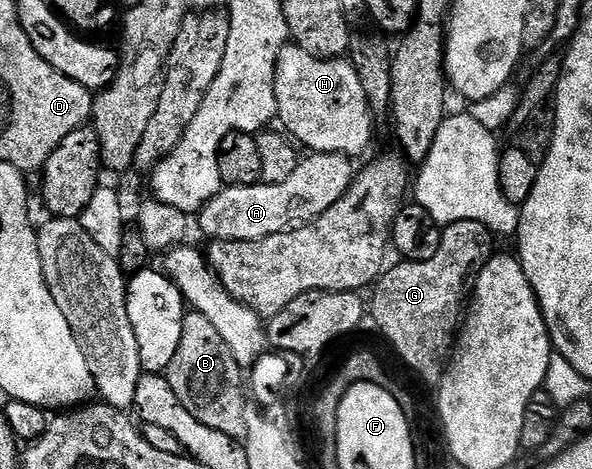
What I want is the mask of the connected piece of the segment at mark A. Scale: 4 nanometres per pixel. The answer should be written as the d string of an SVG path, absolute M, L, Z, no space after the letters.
M309 153L298 162L295 173L282 183L256 183L253 187L225 187L199 212L201 231L213 241L255 241L263 237L271 237L275 233L283 233L294 225L308 225L320 217L324 211L331 209L343 193L353 184L355 167L352 167L350 156L322 155Z

